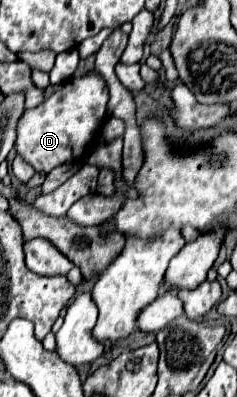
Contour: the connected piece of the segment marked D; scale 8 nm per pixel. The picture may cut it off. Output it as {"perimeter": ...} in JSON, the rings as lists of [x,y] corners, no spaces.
{"perimeter":[[[99,74],[71,78],[61,88],[57,88],[43,104],[23,110],[17,122],[17,156],[31,164],[37,172],[45,174],[51,172],[55,166],[77,162],[79,152],[87,150],[87,140],[91,140],[103,128],[103,122],[107,118],[107,100],[109,90]]]}

